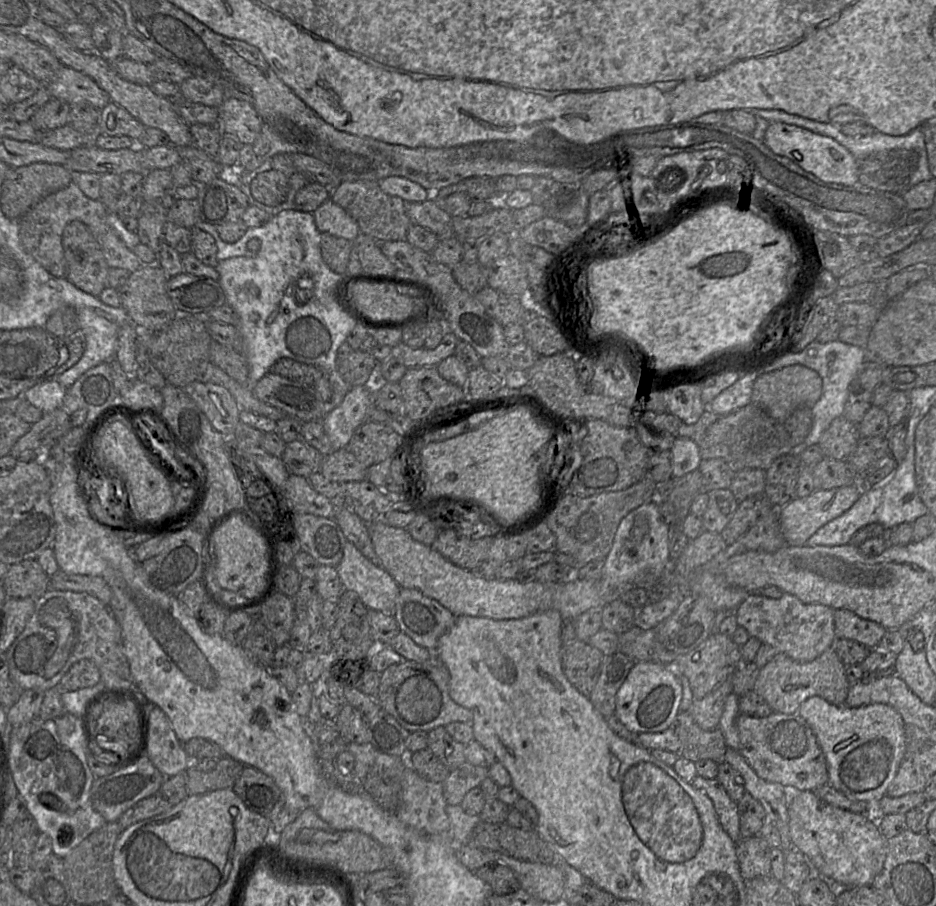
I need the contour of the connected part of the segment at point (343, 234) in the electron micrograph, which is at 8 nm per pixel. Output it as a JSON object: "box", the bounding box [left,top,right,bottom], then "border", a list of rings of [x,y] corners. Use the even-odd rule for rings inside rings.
{"box":[314,199,360,242],"border":[[[328,199],[314,213],[321,234],[330,234],[353,242],[360,234],[355,220],[339,205]]]}

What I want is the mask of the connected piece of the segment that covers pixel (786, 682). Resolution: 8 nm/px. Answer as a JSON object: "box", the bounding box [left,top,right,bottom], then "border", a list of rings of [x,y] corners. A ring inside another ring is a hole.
{"box":[753,647,851,713],"border":[[[831,647],[810,662],[798,662],[785,653],[777,654],[759,669],[753,690],[771,707],[772,712],[798,713],[800,705],[812,696],[819,696],[833,705],[845,705],[851,684],[845,674],[846,667]]]}

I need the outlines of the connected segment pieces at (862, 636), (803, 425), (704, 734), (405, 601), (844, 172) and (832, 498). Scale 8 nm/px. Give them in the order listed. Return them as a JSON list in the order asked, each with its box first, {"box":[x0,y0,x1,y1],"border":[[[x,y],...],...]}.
[{"box":[834,609,887,649],"border":[[[846,609],[834,610],[836,639],[849,639],[859,642],[869,649],[878,647],[887,629],[880,624],[859,617]]]},{"box":[637,402,813,472],"border":[[[751,402],[728,414],[716,414],[707,408],[694,424],[686,424],[669,412],[655,411],[637,413],[637,420],[657,431],[692,439],[699,447],[701,459],[723,459],[737,472],[748,468],[766,470],[778,457],[790,453],[810,433],[813,411],[811,407],[800,406],[785,420],[776,420]]]},{"box":[670,711,728,764],"border":[[[689,711],[680,712],[670,727],[679,737],[679,756],[694,763],[703,759],[711,759],[718,764],[724,762],[728,747],[718,727],[712,730],[701,729]]]},{"box":[393,588,456,651],"border":[[[401,588],[393,616],[400,631],[419,646],[433,651],[439,638],[456,620],[449,609],[414,588]]]},{"box":[763,122,858,186],"border":[[[770,122],[765,131],[763,143],[773,153],[790,159],[804,171],[825,183],[843,186],[858,183],[857,160],[844,146],[831,137],[792,124]]]},{"box":[778,484,859,546],"border":[[[859,484],[832,489],[815,489],[806,497],[795,497],[782,507],[778,507],[780,529],[786,545],[805,546],[809,538],[829,521],[846,512],[859,498]]]}]

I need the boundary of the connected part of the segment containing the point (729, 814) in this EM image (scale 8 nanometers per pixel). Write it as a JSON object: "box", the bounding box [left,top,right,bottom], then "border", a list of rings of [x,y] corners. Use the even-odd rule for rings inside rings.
{"box":[691,774,742,842],"border":[[[697,774],[691,784],[710,798],[722,828],[734,842],[739,842],[742,837],[737,803],[729,797],[717,777],[706,779]]]}

